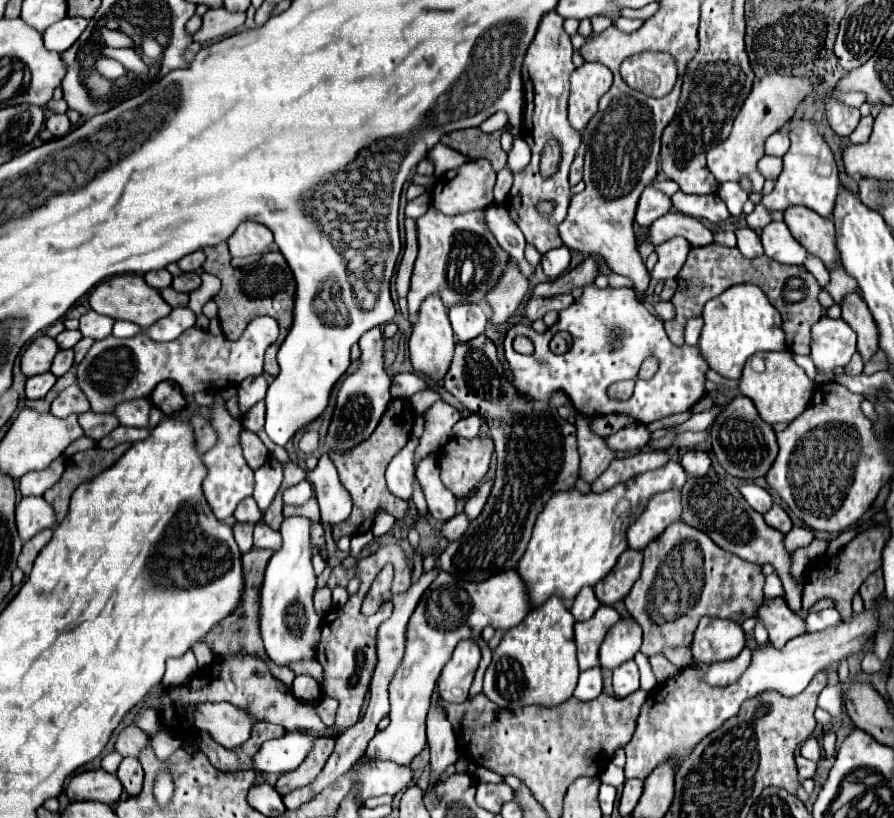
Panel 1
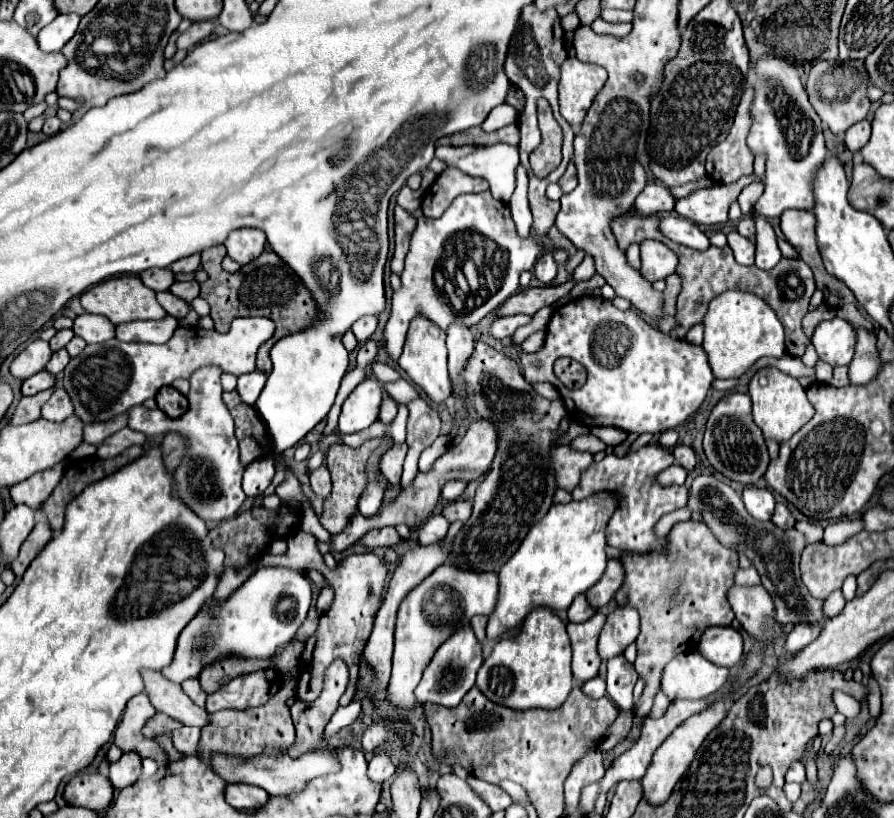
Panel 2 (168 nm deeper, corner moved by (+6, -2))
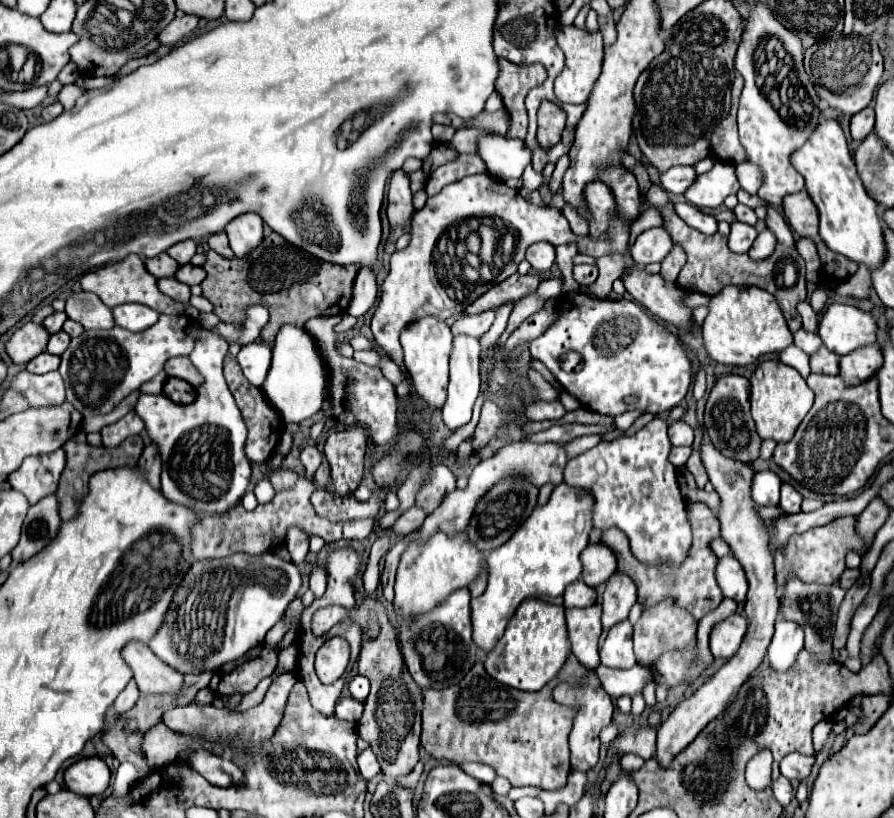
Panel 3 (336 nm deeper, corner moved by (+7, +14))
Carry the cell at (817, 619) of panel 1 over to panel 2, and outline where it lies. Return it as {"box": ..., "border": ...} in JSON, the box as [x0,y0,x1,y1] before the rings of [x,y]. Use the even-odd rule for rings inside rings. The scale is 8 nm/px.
{"box":[785,624,821,654],"border":[[[797,624],[785,640],[785,652],[787,654],[797,654],[801,652],[807,644],[811,644],[821,632],[821,626],[811,626],[811,624]]]}

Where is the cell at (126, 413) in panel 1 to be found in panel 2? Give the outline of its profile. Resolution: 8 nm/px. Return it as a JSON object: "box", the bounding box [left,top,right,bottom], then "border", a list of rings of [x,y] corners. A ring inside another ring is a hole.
{"box":[129,366,245,522],"border":[[[205,366],[199,368],[197,374],[189,378],[190,390],[187,395],[189,408],[181,418],[167,418],[161,410],[149,410],[145,406],[135,406],[129,412],[129,426],[133,430],[143,432],[145,436],[163,436],[167,432],[177,432],[187,440],[187,452],[183,456],[183,464],[175,468],[173,480],[173,496],[187,504],[201,520],[205,522],[221,522],[235,516],[245,502],[245,492],[241,488],[243,466],[239,462],[239,448],[235,440],[233,416],[229,414],[221,394],[221,368]]]}

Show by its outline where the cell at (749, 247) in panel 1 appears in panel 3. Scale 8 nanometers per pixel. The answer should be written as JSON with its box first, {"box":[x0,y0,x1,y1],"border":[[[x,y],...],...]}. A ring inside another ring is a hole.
{"box":[728,220,758,254],"border":[[[736,220],[736,222],[732,222],[732,230],[730,230],[730,236],[728,236],[728,246],[730,246],[732,252],[738,252],[738,254],[748,252],[752,242],[756,240],[756,236],[758,236],[758,232],[756,232],[754,226],[742,224],[742,222]]]}

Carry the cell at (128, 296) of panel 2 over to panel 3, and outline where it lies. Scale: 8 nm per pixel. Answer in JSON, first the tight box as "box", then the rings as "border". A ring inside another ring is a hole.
{"box":[80,254,186,314],"border":[[[134,254],[126,256],[126,258],[120,260],[120,262],[106,264],[106,266],[102,266],[102,268],[94,268],[94,270],[86,272],[86,274],[80,278],[80,284],[82,284],[82,290],[98,294],[100,300],[102,300],[108,308],[114,308],[114,306],[120,306],[120,304],[126,304],[126,302],[138,302],[138,304],[146,304],[146,306],[158,310],[160,314],[182,314],[182,312],[186,312],[186,304],[176,302],[176,300],[164,296],[164,294],[158,290],[156,278],[150,276],[150,272],[146,272],[142,258],[140,258],[140,256],[134,256]]]}

